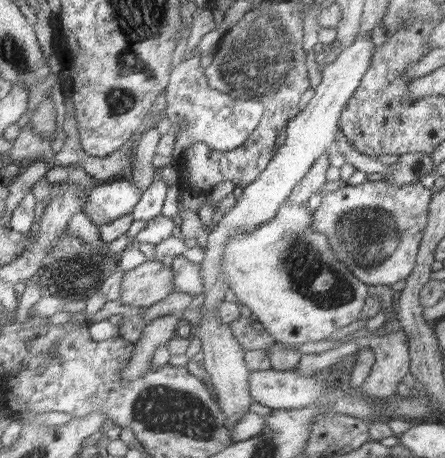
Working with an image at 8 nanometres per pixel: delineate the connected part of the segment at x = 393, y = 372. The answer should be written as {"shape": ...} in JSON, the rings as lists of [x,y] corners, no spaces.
{"shape":[[[398,329],[393,333],[385,334],[382,337],[357,337],[350,340],[357,344],[358,348],[367,347],[375,357],[375,363],[372,366],[372,372],[365,379],[361,386],[361,391],[367,399],[373,401],[389,401],[397,396],[399,383],[403,381],[403,377],[410,373],[411,369],[411,350],[409,350],[409,336],[405,334],[405,330]]]}

